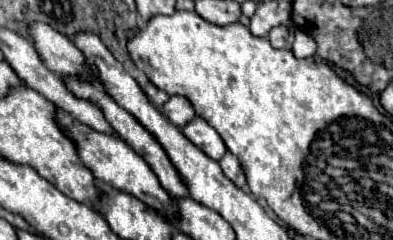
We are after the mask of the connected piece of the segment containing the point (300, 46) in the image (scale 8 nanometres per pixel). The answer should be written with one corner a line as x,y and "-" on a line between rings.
302,30
296,32
296,40
292,44
292,52
296,58
308,58
308,56
314,56
316,54
316,42
312,36
304,34

